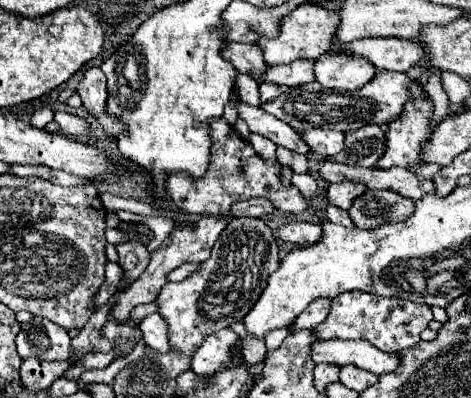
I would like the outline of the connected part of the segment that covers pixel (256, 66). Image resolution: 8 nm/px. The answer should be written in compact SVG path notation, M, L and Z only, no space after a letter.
M227 42L223 56L237 68L239 74L265 74L267 64L261 56L261 48L255 44L237 44L237 42Z

